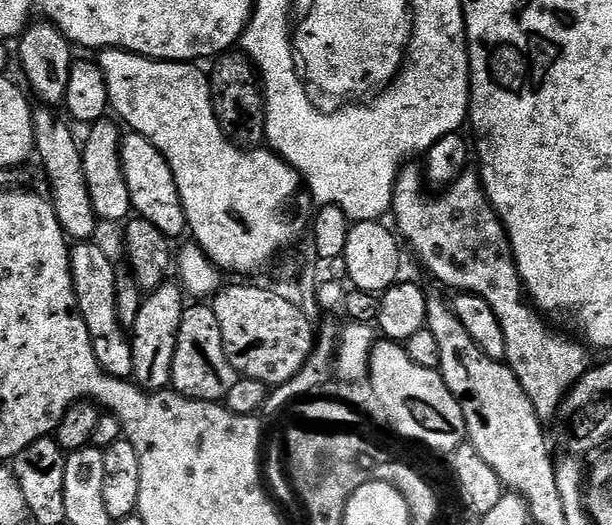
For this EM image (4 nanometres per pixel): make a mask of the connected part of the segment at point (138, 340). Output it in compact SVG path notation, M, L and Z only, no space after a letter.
M163 283L161 288L148 293L141 312L137 314L137 322L131 327L132 377L136 385L148 393L162 393L171 386L173 356L176 355L177 336L186 304L185 292L178 283Z

